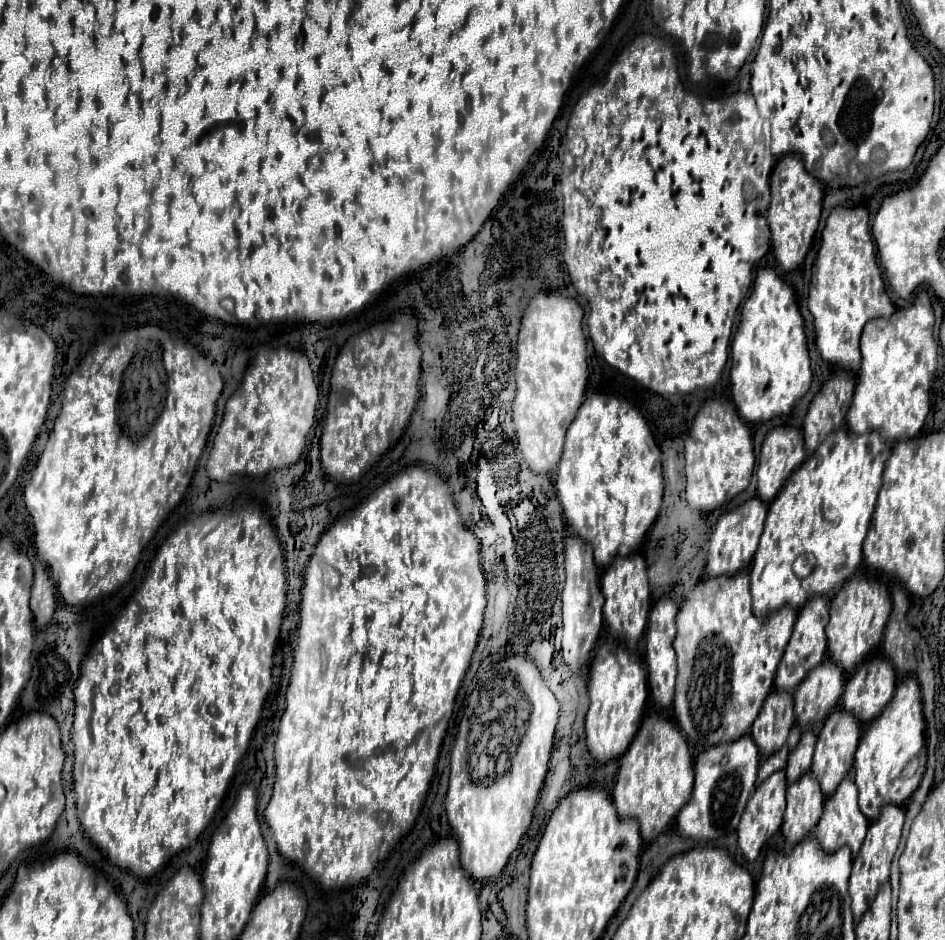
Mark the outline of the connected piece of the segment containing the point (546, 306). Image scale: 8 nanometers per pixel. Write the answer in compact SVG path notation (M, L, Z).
M538 293L526 307L516 343L516 399L514 427L518 447L534 473L548 473L558 467L568 425L584 401L588 365L586 339L582 333L584 309L564 295Z

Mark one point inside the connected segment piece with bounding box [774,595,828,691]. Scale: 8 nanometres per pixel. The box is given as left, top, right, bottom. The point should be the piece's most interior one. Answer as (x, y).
(807, 646)

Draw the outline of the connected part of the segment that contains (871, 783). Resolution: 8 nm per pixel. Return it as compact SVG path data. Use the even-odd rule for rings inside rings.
M910 675L910 679L902 679L898 683L894 699L890 699L882 715L878 715L874 723L866 725L856 749L854 779L858 787L858 807L870 821L878 819L882 805L904 805L920 785L926 765L926 759L922 755L924 733L926 721L922 713L922 695L918 681L914 681L914 677ZM912 763L916 763L916 769L908 773L908 767Z

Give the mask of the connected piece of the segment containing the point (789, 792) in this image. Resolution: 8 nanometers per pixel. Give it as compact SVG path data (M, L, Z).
M806 771L796 783L786 789L786 813L782 833L790 843L798 843L802 837L814 831L824 805L818 779L812 771Z

